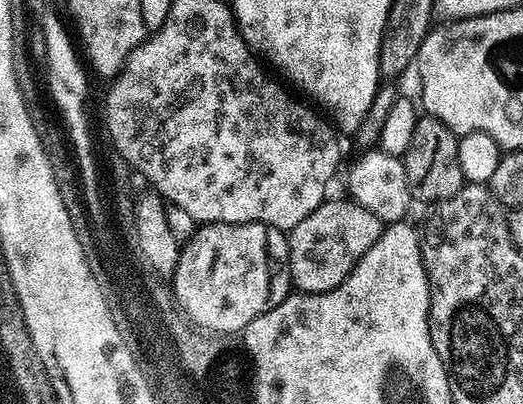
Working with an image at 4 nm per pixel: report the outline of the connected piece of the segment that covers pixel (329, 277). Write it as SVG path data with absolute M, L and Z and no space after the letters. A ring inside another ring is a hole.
M330 199L303 222L299 222L294 232L288 233L289 272L302 293L334 292L352 274L367 250L379 242L383 221L352 199L344 199Z

